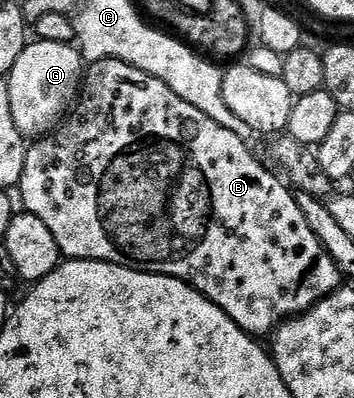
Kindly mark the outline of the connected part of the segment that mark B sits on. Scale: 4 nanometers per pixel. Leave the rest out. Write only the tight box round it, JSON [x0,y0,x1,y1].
[18,58,338,335]

